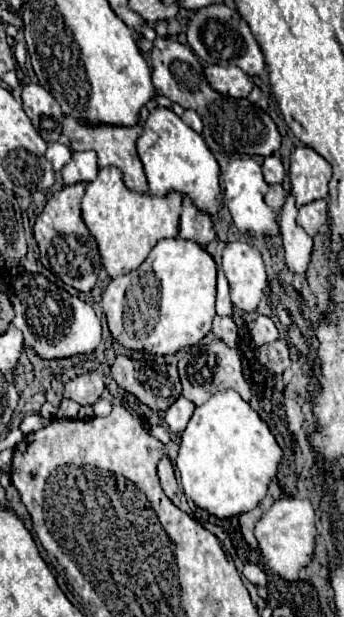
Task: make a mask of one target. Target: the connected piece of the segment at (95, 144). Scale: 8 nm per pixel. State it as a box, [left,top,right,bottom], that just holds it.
[63,116,149,194]

